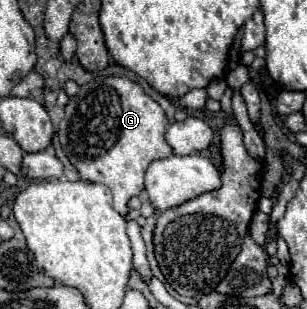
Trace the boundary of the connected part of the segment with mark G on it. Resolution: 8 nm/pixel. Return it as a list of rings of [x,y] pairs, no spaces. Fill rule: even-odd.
[[[106,76],[106,78],[94,78],[80,86],[78,94],[70,98],[64,110],[64,118],[58,124],[58,140],[70,162],[78,168],[82,174],[82,180],[104,184],[114,194],[114,210],[120,214],[128,212],[128,200],[132,196],[138,196],[144,190],[144,172],[154,160],[168,158],[172,154],[172,148],[168,146],[164,134],[166,134],[166,114],[158,102],[154,102],[140,84],[132,82],[126,76]]]

